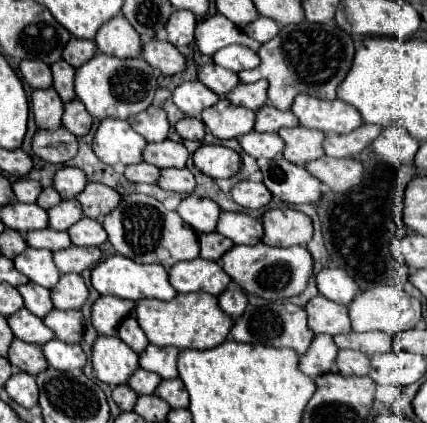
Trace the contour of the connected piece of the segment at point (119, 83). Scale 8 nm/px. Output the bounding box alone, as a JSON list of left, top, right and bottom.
[75,52,157,120]

